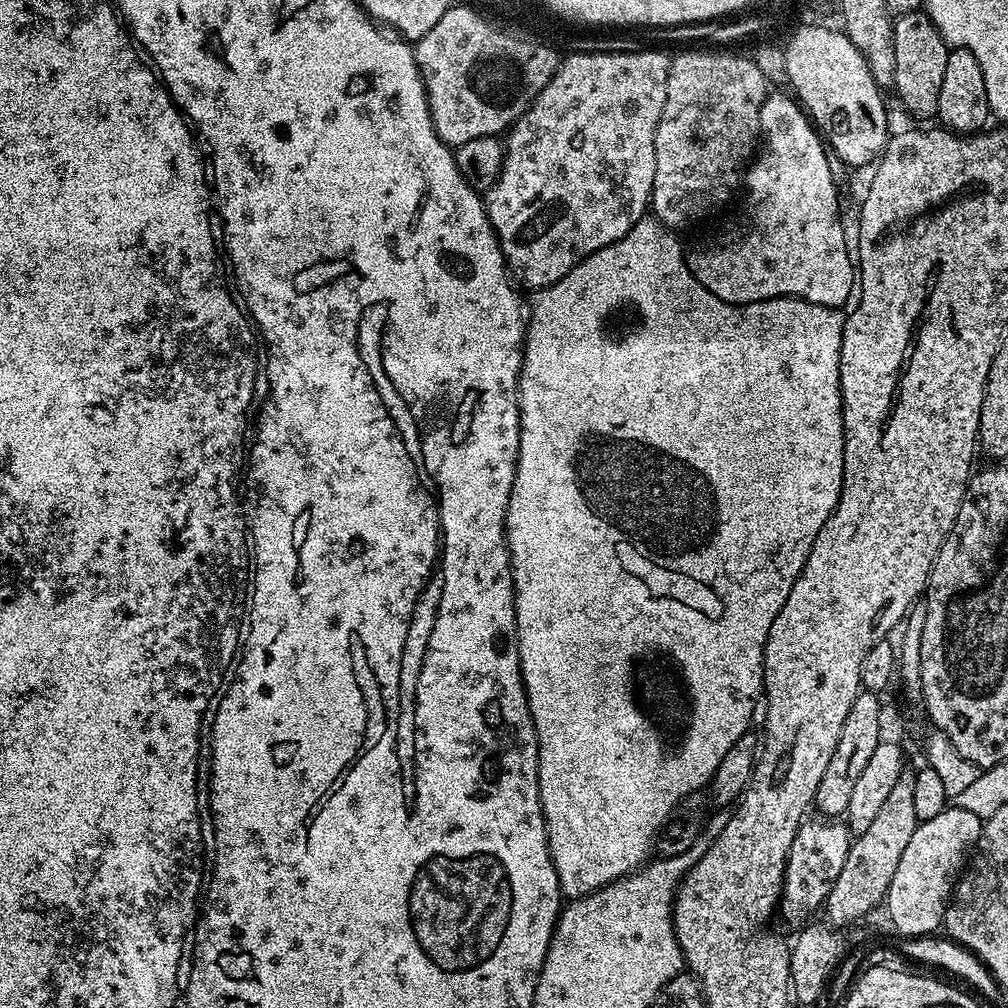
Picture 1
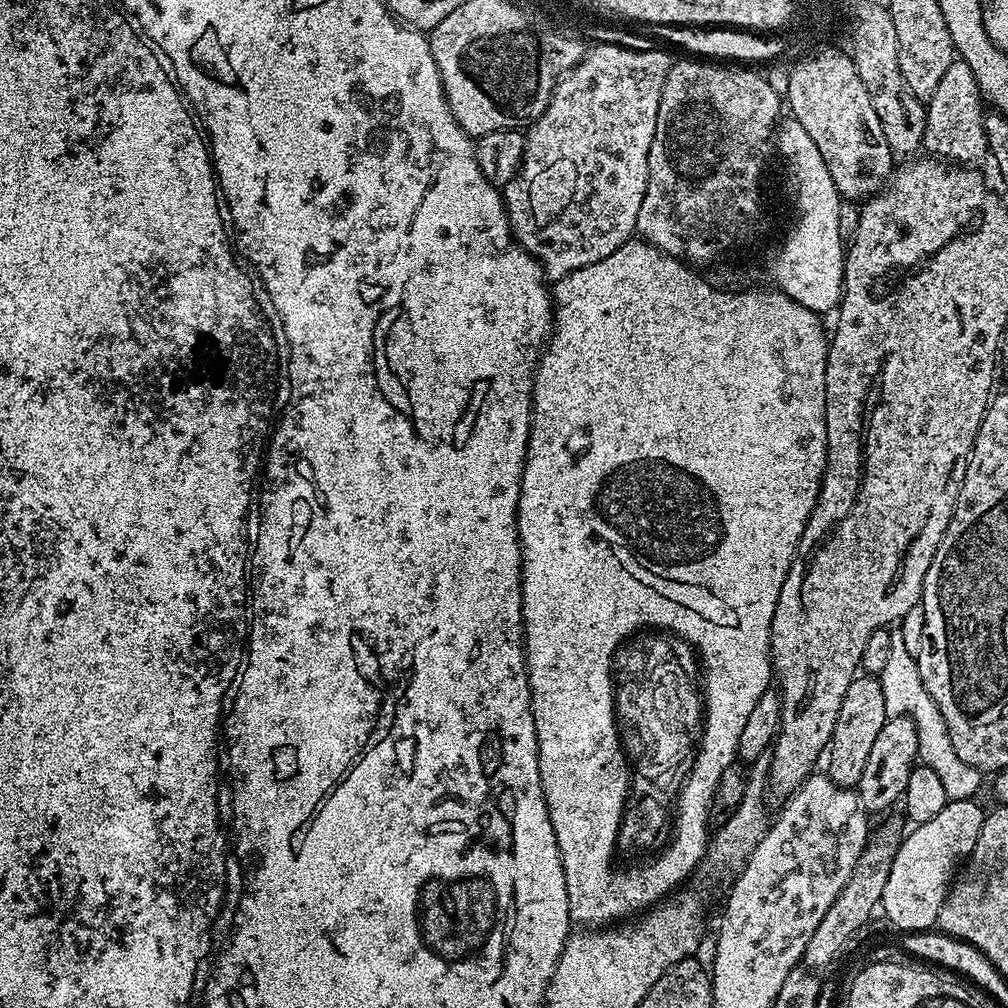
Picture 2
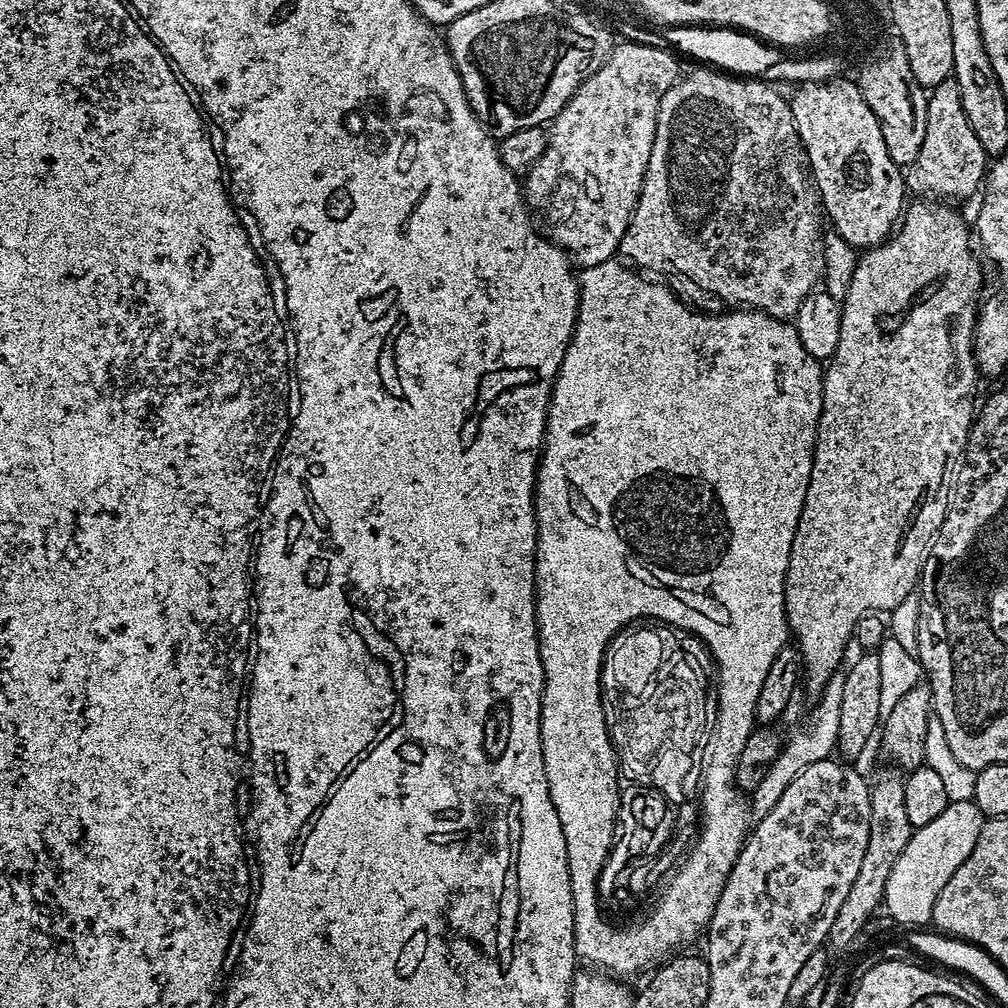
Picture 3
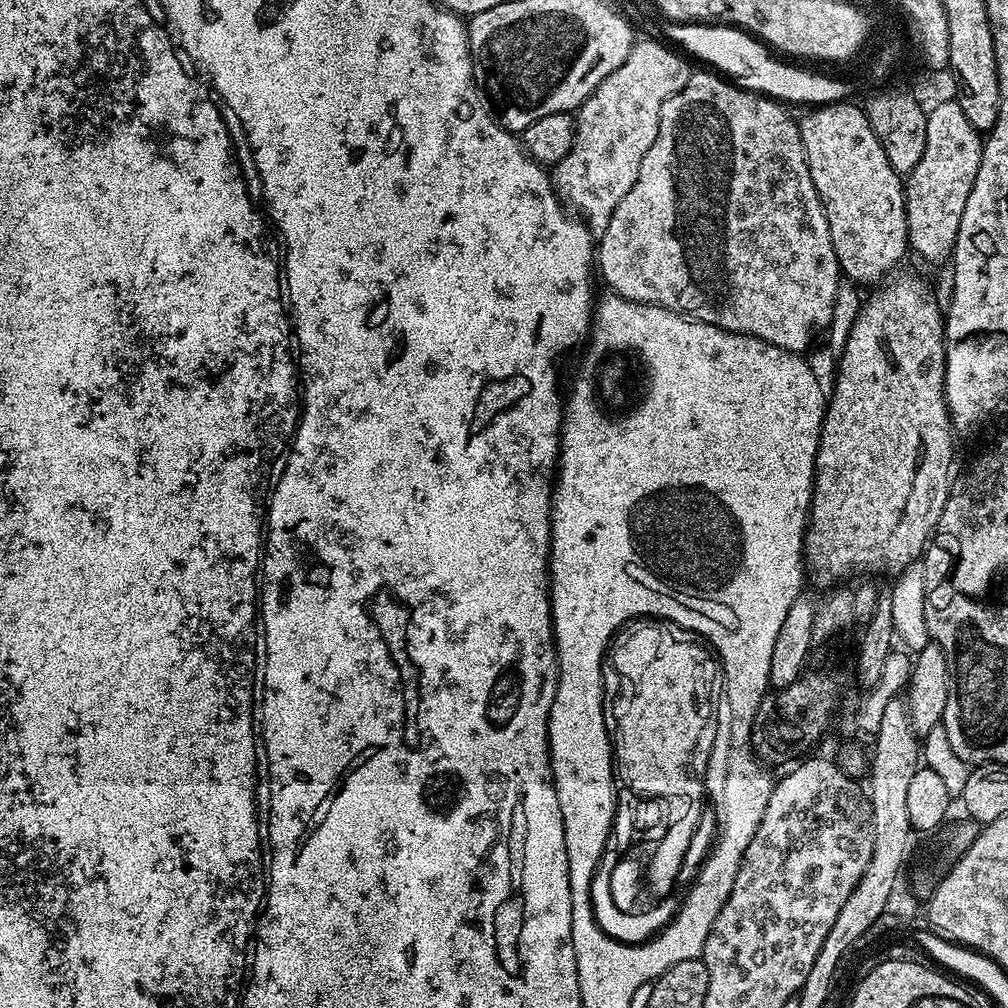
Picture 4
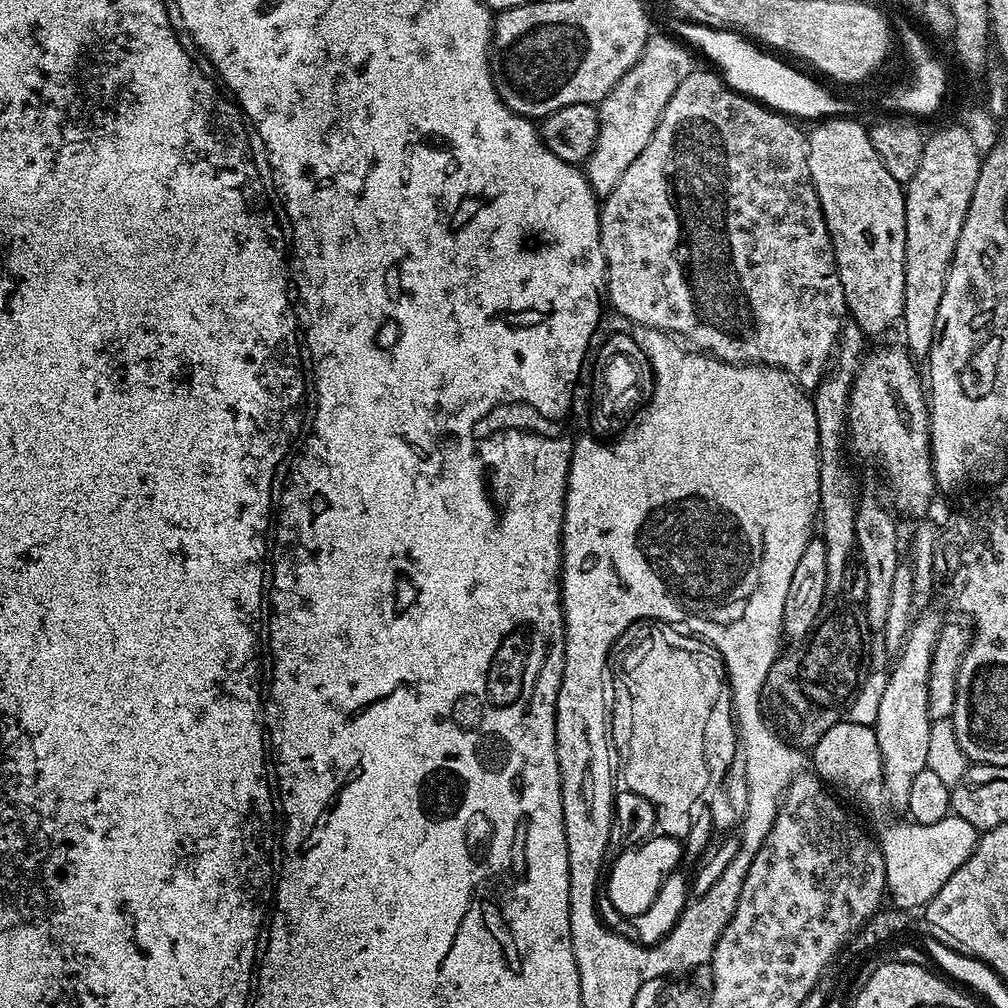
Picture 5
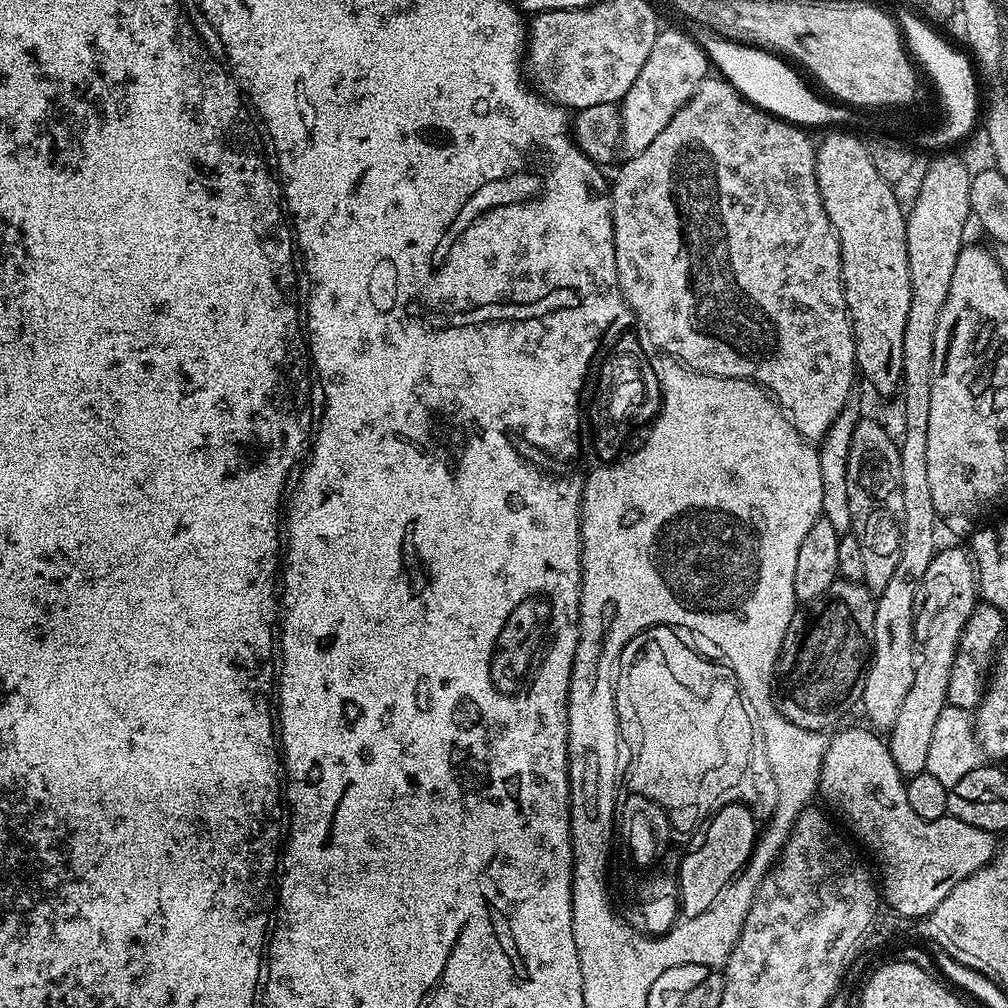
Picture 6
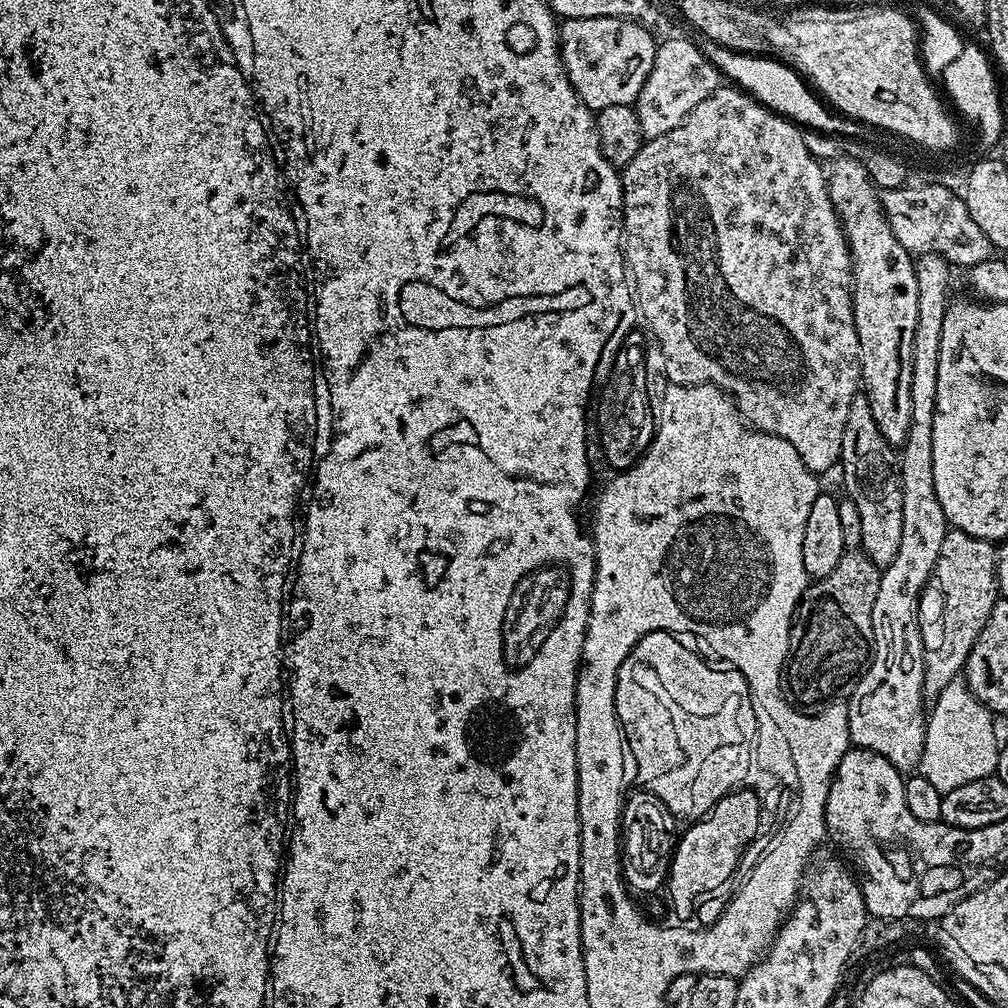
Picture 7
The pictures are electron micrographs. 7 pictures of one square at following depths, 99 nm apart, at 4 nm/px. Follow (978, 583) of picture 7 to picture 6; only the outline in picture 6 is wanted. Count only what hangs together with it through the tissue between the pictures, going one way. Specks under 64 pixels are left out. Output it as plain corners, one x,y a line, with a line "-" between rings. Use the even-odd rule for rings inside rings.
941,547
937,551
936,556
930,562
930,566
926,566
926,574
924,575
924,582
922,585
922,595
918,600
918,607
916,610
916,626
912,629
912,639
916,645
916,665
914,666
914,682
910,682
910,691
907,692
905,700
902,701
902,706
898,710
898,718
894,718
890,731
886,736
886,743
890,754
894,758
894,766
898,766
900,775
907,778
910,776
917,776
920,772
926,769
926,754
930,754
930,737
934,735
934,726
938,726
938,722
945,715
944,708
948,704
948,687
950,686
950,670
954,666
954,654
958,650
958,642
962,630
966,626
966,618
970,618
970,614
974,610
974,606
978,603
978,577
976,575
975,563
967,551
964,552
960,548
944,548

